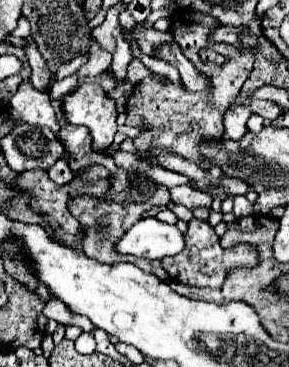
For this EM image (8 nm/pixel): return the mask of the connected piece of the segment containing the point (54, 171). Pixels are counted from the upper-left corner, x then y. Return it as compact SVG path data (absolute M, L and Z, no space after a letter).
M65 152L62 159L58 159L58 163L54 163L48 169L48 177L58 185L64 185L74 177L74 171L70 171L70 167L68 167L68 152Z

